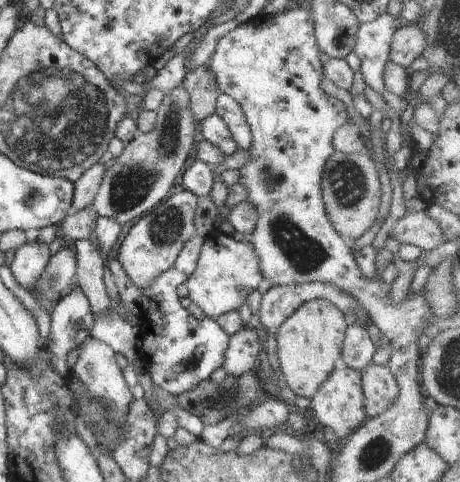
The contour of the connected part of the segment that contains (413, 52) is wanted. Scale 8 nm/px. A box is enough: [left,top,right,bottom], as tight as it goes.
[389,23,427,70]

